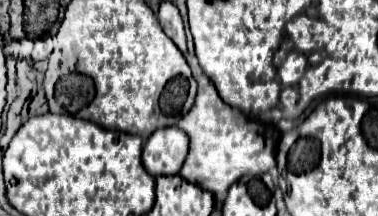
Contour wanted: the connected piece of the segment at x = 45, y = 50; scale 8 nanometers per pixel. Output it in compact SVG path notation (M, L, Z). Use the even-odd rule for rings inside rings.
M51 36L37 38L34 41L34 48L32 52L33 60L39 61L47 58L53 51L53 48L54 45Z

